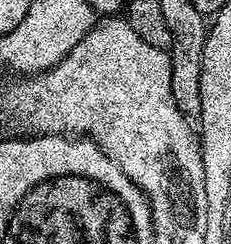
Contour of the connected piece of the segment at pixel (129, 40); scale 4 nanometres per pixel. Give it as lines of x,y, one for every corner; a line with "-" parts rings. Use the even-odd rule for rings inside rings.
105,18
94,23
94,26
85,37
74,46
68,54
54,64
52,68
48,68
45,72
31,74
31,128
35,128
35,136
55,136
58,134
68,134
70,136
79,136
93,140
99,150
103,150
103,154
107,154
107,158
111,158
111,162
115,162
115,166
119,166
119,170
123,170
123,174
127,174
127,178
131,180
134,186
144,194
149,202
149,210
157,208
155,204
171,204
171,200
177,200
179,196
199,196
202,192
201,187
201,164
198,161
197,152
194,149
194,141
191,132
188,130
188,119
184,111
177,109
177,104
173,101
173,72
174,65
169,63
169,57
164,51
155,46
147,46
147,42
143,42
143,38
139,38
139,34
135,34
135,30
131,30
131,26
124,18
-
175,170
183,170
185,174
189,172
189,176
193,182
191,184
199,184
199,188
195,190
165,190
163,186
159,186
161,178
171,178
175,176

